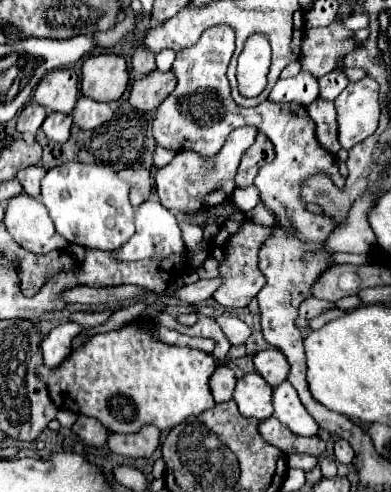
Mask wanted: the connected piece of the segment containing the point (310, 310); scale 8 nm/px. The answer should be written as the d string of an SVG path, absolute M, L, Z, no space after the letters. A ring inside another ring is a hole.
M311 296L311 298L307 298L305 302L301 302L299 318L315 318L315 316L319 316L323 310L327 310L327 308L335 308L335 304Z

